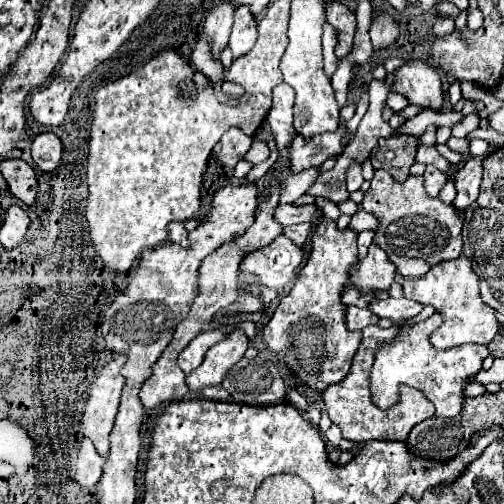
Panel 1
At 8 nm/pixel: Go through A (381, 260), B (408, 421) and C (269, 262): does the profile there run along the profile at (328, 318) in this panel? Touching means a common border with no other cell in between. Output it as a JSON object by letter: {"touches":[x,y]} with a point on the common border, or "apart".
{"A":{"touches":[350,271]},"B":{"touches":[350,366]},"C":{"touches":[296,277]}}

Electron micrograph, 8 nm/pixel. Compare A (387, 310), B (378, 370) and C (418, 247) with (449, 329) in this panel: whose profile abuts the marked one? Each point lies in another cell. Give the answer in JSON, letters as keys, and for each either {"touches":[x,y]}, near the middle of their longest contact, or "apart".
{"A":{"touches":[413,300]},"B":{"touches":[452,346]},"C":{"touches":[432,266]}}

